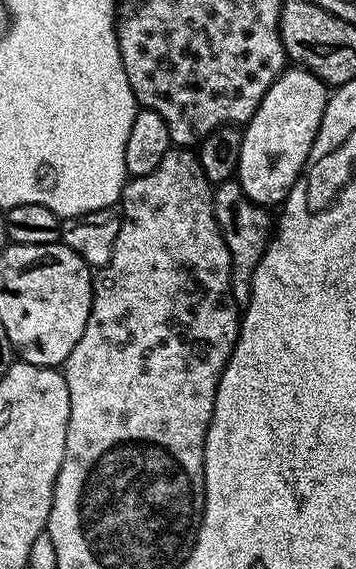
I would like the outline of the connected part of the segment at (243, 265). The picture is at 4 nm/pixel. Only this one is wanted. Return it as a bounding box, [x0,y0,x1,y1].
[214,181,273,305]

